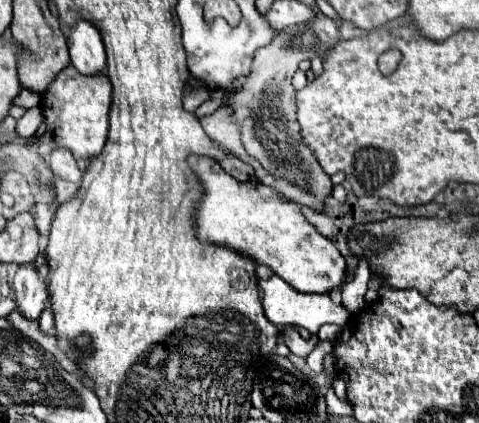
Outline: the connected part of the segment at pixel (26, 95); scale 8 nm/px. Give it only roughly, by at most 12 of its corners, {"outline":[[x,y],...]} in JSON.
{"outline":[[22,90],[16,104],[28,110],[38,106],[42,96],[34,90]]}

